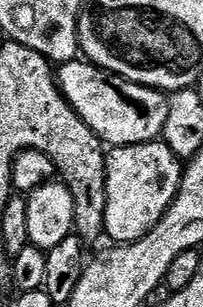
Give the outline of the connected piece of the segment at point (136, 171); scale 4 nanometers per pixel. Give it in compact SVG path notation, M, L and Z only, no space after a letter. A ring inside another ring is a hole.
M157 139L144 145L117 145L107 154L104 233L116 240L113 242L142 239L161 221L176 197L182 176L182 161L180 165L171 147L162 142Z

